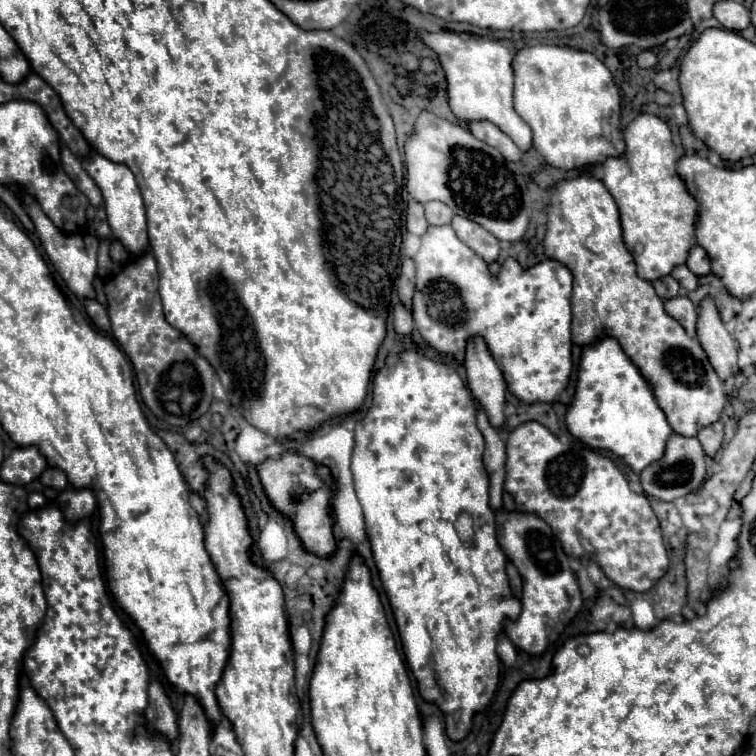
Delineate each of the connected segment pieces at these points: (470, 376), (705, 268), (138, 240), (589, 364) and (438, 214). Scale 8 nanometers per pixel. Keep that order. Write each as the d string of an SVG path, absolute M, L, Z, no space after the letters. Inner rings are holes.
M479 335L467 339L465 369L467 369L467 385L473 397L489 415L491 425L499 429L505 423L505 415L503 415L505 379L485 339Z
M699 245L691 247L685 265L687 265L695 275L709 275L709 273L711 273L711 269L709 269L709 257L707 257L707 253L705 253Z
M91 151L83 159L83 169L91 175L91 179L99 185L99 189L103 193L107 221L111 225L113 235L125 245L125 249L129 253L145 255L145 247L149 243L149 239L147 239L147 225L145 225L145 207L143 207L141 191L137 187L137 181L135 181L135 175L131 173L131 169L127 165L123 165L123 163L109 161L107 157L103 157L97 151Z
M603 335L593 345L583 347L583 355L579 361L579 373L577 373L577 387L575 395L567 407L565 425L569 433L577 439L581 439L585 445L593 449L607 449L621 457L635 473L641 473L647 465L653 461L659 461L665 453L665 441L673 433L671 425L667 423L667 417L663 409L659 407L651 383L641 375L637 365L625 355L621 345L615 337Z
M431 201L431 203L425 203L423 207L425 207L425 219L429 221L429 225L447 225L447 223L451 223L453 211L445 203Z

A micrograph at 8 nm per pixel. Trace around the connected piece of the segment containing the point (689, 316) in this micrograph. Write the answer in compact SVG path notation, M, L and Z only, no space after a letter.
M677 295L675 299L665 301L665 311L673 317L689 337L695 337L695 323L697 323L697 305L687 299L687 295Z

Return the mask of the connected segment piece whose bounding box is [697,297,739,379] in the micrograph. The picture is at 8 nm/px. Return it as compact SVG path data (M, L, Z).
M711 297L699 303L697 339L703 345L709 363L721 379L727 379L739 371L737 367L737 341L727 333L717 307Z

